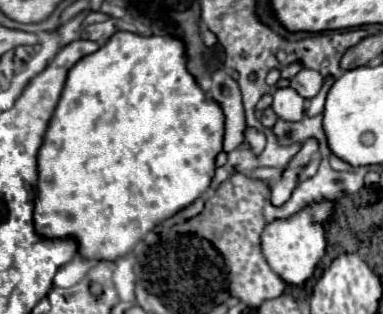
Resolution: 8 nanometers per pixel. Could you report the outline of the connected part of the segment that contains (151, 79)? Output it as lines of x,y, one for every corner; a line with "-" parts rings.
116,32
100,50
84,56
68,70
68,78
56,110
48,122
44,142
38,150
38,196
34,200
34,228
42,238
72,238
78,244
78,254
86,260
116,260
134,250
134,246
162,220
174,216
192,204
208,186
214,176
214,158
222,150
224,138
224,112
218,102
208,100
194,76
186,70
184,44
172,36
144,38
132,32

